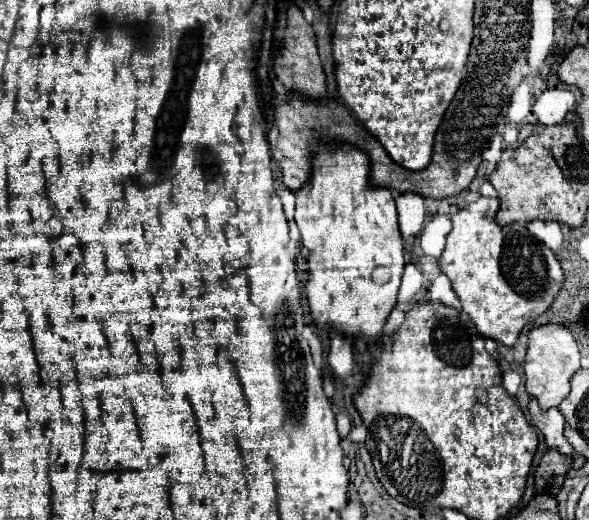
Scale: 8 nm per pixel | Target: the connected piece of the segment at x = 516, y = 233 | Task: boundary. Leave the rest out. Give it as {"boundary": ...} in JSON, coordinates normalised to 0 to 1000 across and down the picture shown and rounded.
{"boundary":[[[823,377],[783,400],[766,419],[769,442],[759,454],[745,508],[779,569],[786,600],[796,604],[813,642],[871,665],[885,635],[942,581],[959,527],[946,492],[902,454],[888,431],[851,438],[840,427],[844,404],[847,385]]]}

